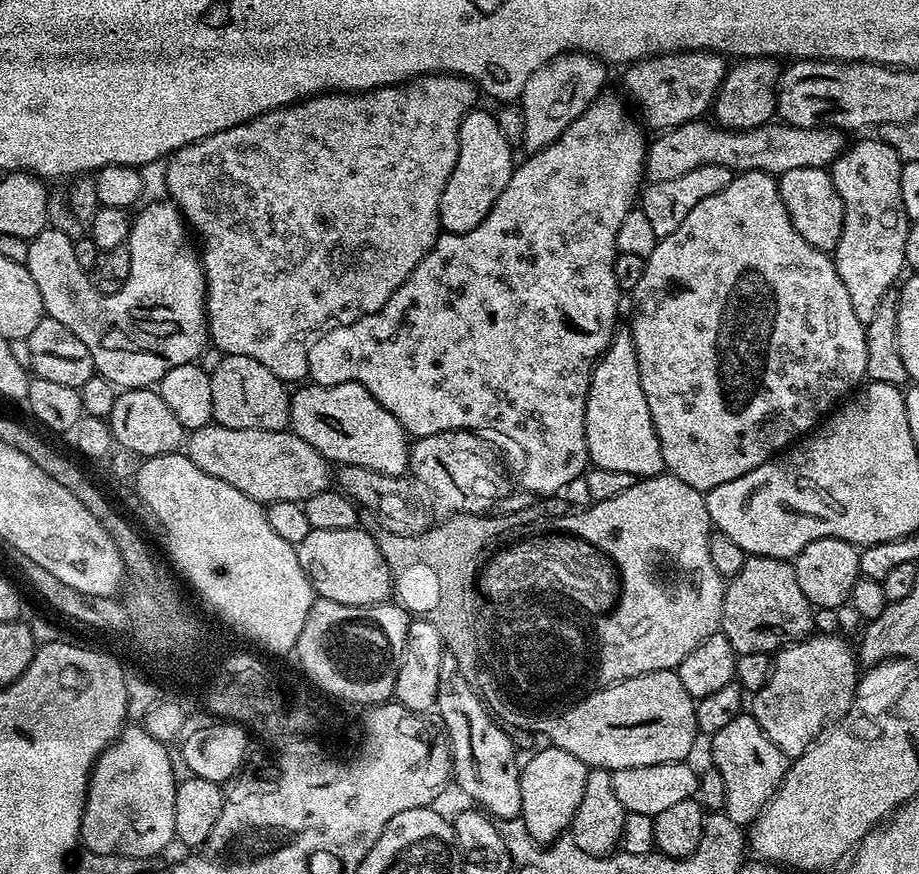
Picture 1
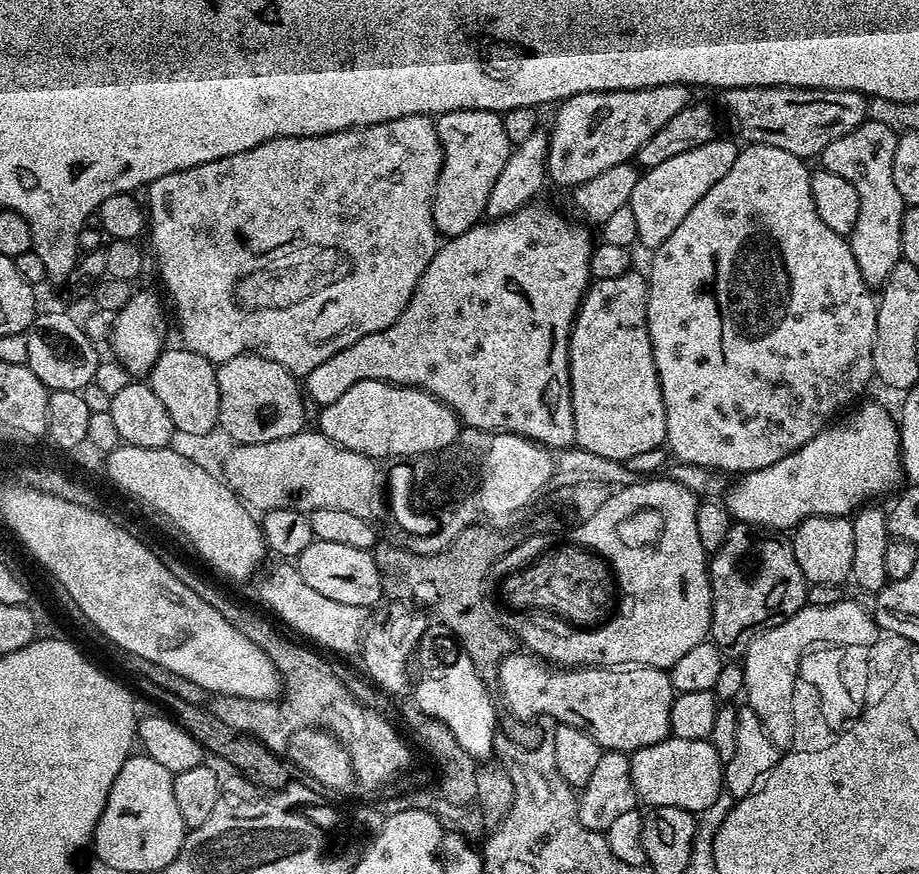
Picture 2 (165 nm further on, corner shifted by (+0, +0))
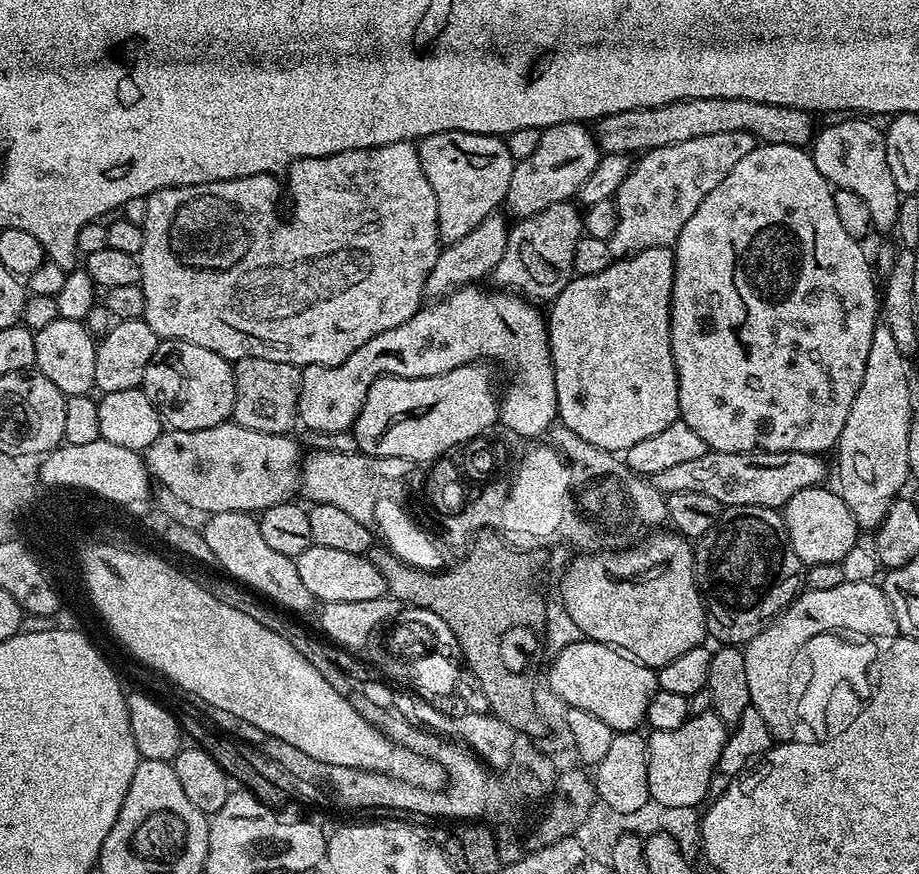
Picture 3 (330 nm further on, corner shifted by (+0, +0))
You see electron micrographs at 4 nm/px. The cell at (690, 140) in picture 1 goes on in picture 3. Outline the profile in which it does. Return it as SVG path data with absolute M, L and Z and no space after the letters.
M572 202L546 206L546 210L533 216L517 219L516 224L513 223L509 227L508 241L506 242L506 251L502 254L502 262L498 262L498 266L491 274L491 279L496 280L495 287L497 289L517 293L525 300L533 302L541 302L540 300L551 302L558 294L562 294L562 290L572 281L574 275L572 271L574 246L578 246L581 236L585 235L584 221L581 213L579 211L576 213L575 207L577 208L577 205Z

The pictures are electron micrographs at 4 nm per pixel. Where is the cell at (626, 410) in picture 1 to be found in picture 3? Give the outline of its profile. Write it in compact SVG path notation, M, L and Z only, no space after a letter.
M671 247L647 248L641 252L635 252L632 256L613 259L612 264L606 266L606 270L602 270L599 274L573 275L572 281L564 287L562 294L558 294L555 300L551 301L549 308L552 309L547 309L548 345L554 366L554 386L558 390L558 420L563 427L574 430L578 438L586 438L590 446L598 446L613 454L623 454L630 446L643 442L653 434L659 434L661 430L666 430L666 426L680 419L678 374L670 346L670 306L672 305L672 279L675 273L676 257Z

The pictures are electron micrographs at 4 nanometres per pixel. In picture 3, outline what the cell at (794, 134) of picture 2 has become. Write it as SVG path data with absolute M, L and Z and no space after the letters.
M690 98L670 102L653 108L622 110L622 114L610 114L595 121L594 135L601 153L643 154L662 146L674 146L678 142L690 142L690 138L702 138L706 134L727 134L742 130L766 144L807 145L813 139L813 113L797 108L763 104L738 98Z

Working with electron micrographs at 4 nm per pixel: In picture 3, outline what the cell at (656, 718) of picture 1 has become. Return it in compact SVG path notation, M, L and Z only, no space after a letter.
M587 638L565 643L562 652L551 660L547 668L546 685L564 705L586 710L586 714L594 714L594 718L602 718L613 733L637 731L641 727L639 724L647 721L650 698L654 698L658 691L657 669L639 664L619 648Z

